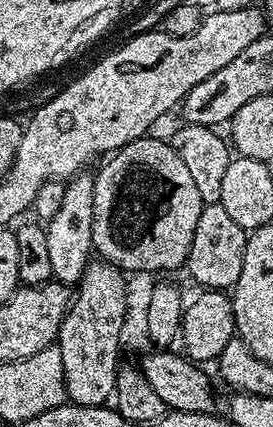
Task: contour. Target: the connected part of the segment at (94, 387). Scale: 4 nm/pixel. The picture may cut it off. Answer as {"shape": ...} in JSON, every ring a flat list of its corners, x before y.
{"shape":[[88,262,87,268,79,278,67,316,59,327,57,346,64,365,66,398,78,407,101,407,114,396,115,373,121,363,119,338,123,335,123,318,127,315,127,283,123,279,126,279,124,272,112,263]]}

